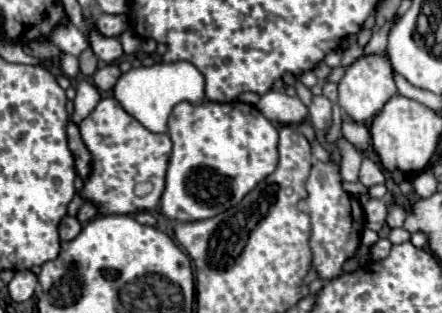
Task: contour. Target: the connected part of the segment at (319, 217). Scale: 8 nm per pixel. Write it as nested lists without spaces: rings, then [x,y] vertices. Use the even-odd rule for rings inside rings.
[[[332,157],[328,163],[316,161],[312,165],[312,171],[306,179],[306,191],[308,191],[308,197],[300,203],[300,209],[304,209],[312,219],[312,231],[310,231],[312,269],[318,273],[320,279],[330,281],[344,273],[344,263],[356,257],[356,251],[360,249],[360,233],[364,229],[364,211],[360,201],[354,195],[344,191],[340,165]]]

